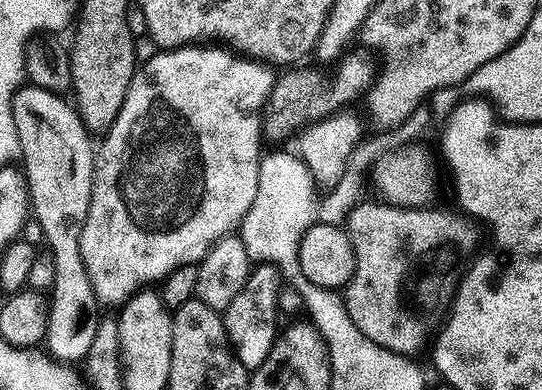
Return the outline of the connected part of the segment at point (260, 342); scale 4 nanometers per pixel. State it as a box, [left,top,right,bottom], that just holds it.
[223,264,283,369]

